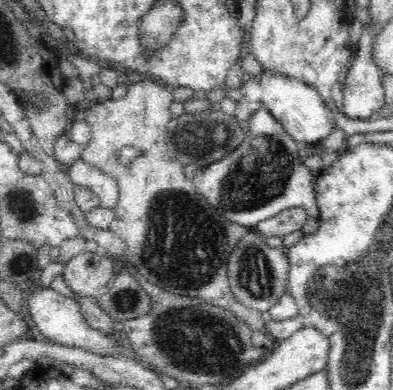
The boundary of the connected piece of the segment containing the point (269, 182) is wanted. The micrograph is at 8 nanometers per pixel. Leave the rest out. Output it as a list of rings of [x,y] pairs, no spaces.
[[[264,106],[251,113],[245,128],[245,139],[237,149],[225,155],[223,159],[209,163],[205,167],[199,167],[195,171],[193,181],[196,191],[199,192],[221,216],[231,223],[237,223],[249,229],[257,226],[257,223],[266,221],[291,207],[302,207],[308,217],[315,222],[319,221],[320,212],[315,199],[315,186],[311,178],[311,170],[299,162],[298,151],[301,144],[293,139]]]

